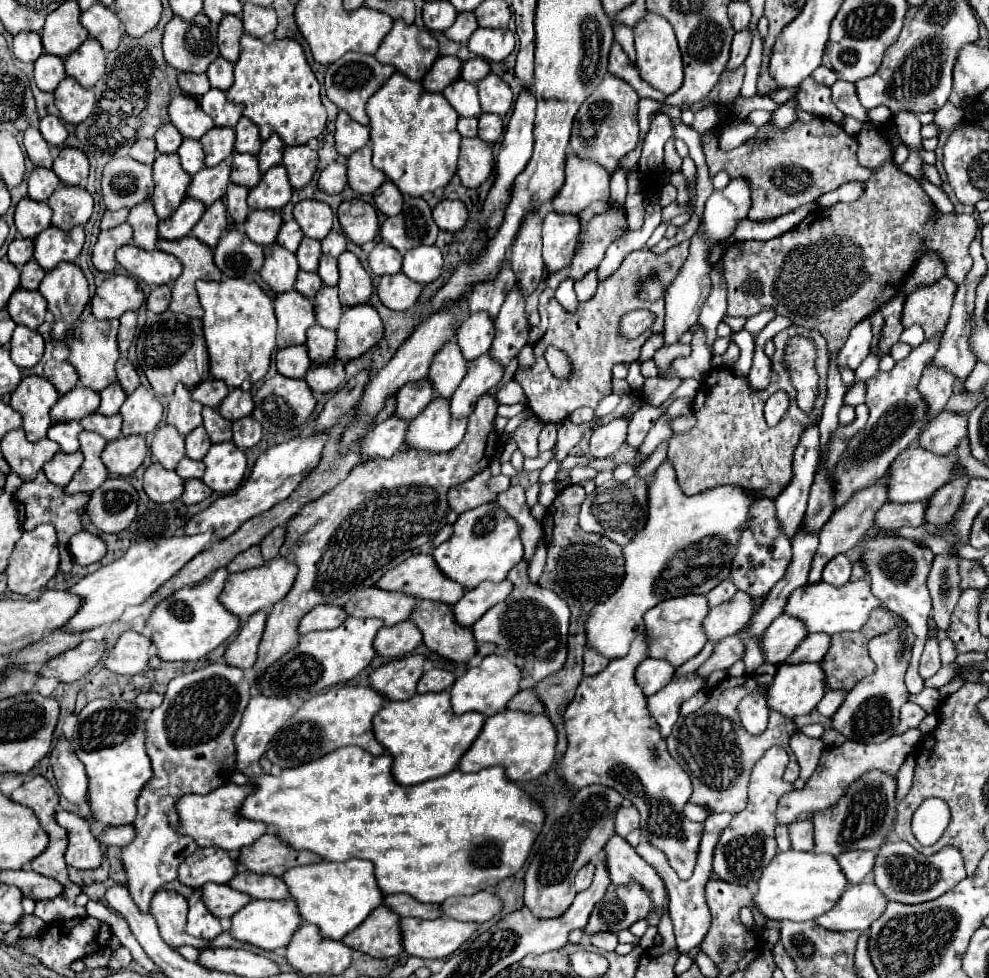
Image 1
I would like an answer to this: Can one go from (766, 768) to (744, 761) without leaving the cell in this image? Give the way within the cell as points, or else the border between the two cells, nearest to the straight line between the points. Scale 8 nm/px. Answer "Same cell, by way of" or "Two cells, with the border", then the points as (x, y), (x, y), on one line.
Two cells, with the border (747, 804), (747, 793), (752, 770), (758, 763), (758, 760), (774, 746), (782, 746), (788, 753), (789, 762), (783, 779), (786, 782), (793, 783)

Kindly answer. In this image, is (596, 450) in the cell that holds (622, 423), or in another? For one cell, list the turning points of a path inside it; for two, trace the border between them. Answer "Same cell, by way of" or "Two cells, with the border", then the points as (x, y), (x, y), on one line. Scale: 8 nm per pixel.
Same cell, by way of (611, 440)

